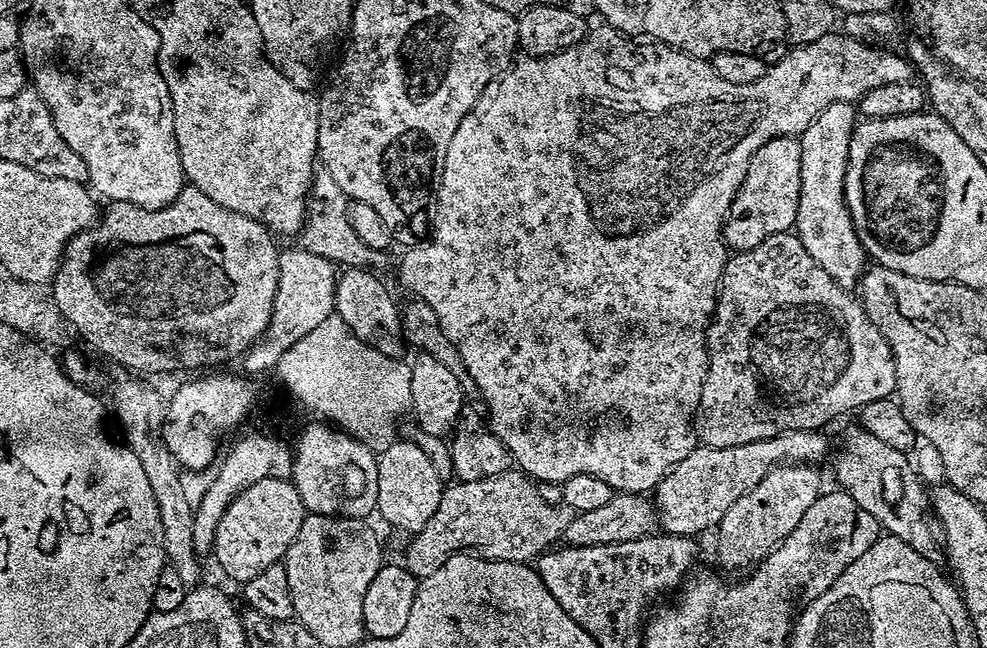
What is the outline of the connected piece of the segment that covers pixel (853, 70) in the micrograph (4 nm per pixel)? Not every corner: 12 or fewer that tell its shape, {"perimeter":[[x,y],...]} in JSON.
{"perimeter":[[593,27],[462,118],[400,284],[533,481],[698,441],[766,142],[912,80],[734,86]]}

